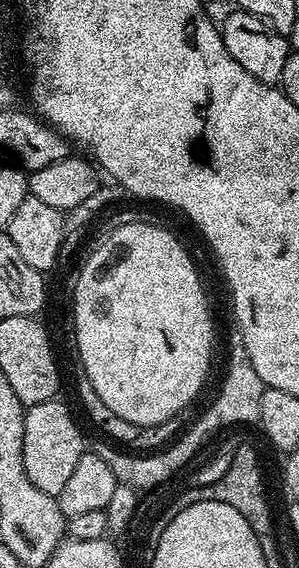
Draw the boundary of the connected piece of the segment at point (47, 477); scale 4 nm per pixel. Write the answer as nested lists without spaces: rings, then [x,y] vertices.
[[[53,399],[46,403],[29,405],[24,411],[24,430],[22,431],[22,463],[30,483],[38,487],[38,491],[46,491],[46,495],[59,498],[62,487],[74,472],[78,459],[86,451],[84,437],[80,434],[80,425],[72,418],[72,413],[60,402]]]

